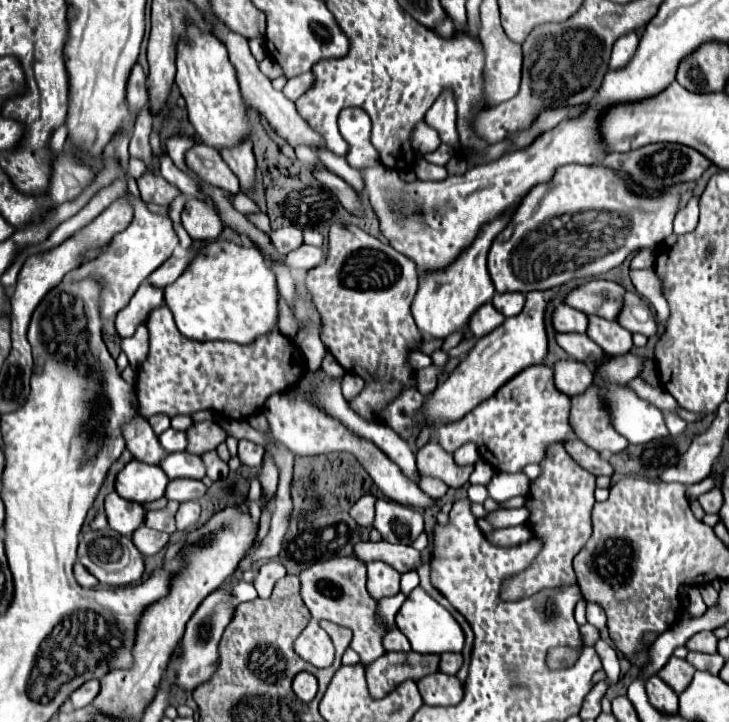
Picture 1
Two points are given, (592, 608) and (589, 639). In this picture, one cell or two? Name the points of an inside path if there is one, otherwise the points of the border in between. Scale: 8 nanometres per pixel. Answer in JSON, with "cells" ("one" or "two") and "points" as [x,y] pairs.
{"cells":"two","points":[[587,623],[590,623],[594,628],[597,628],[600,631]]}

